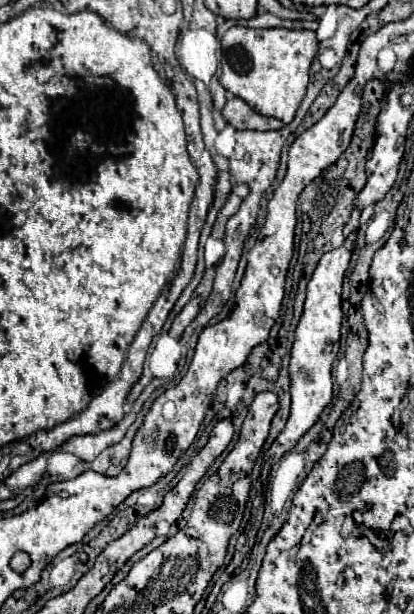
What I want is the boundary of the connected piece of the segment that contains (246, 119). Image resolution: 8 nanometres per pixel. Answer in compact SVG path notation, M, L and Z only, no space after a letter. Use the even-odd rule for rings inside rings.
M228 98L222 114L236 130L278 130L284 126L278 118L268 118L254 112L242 98Z

